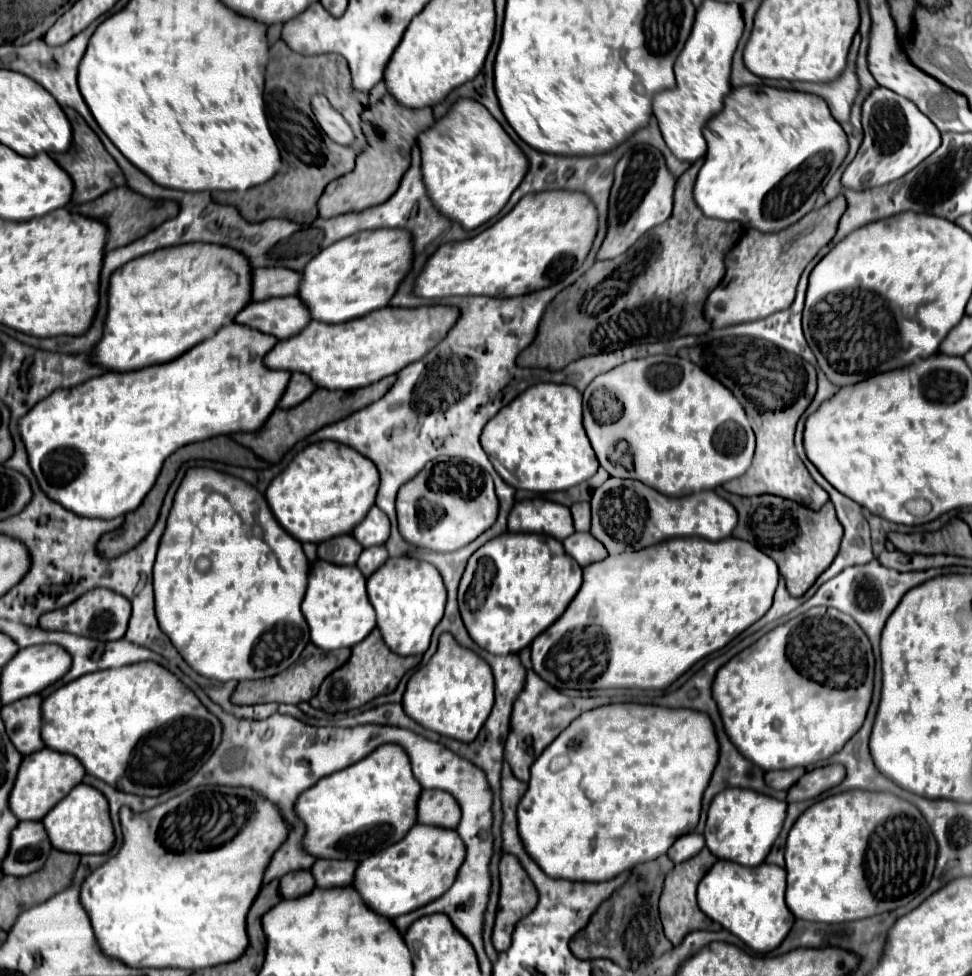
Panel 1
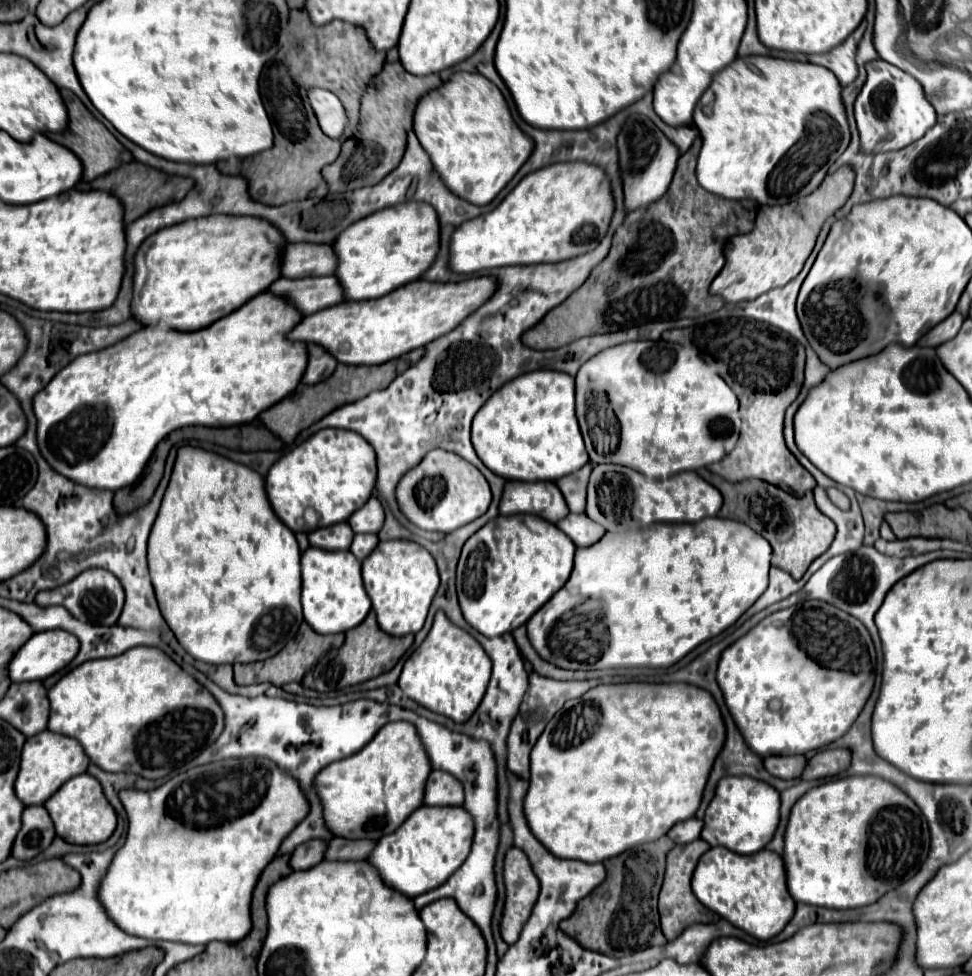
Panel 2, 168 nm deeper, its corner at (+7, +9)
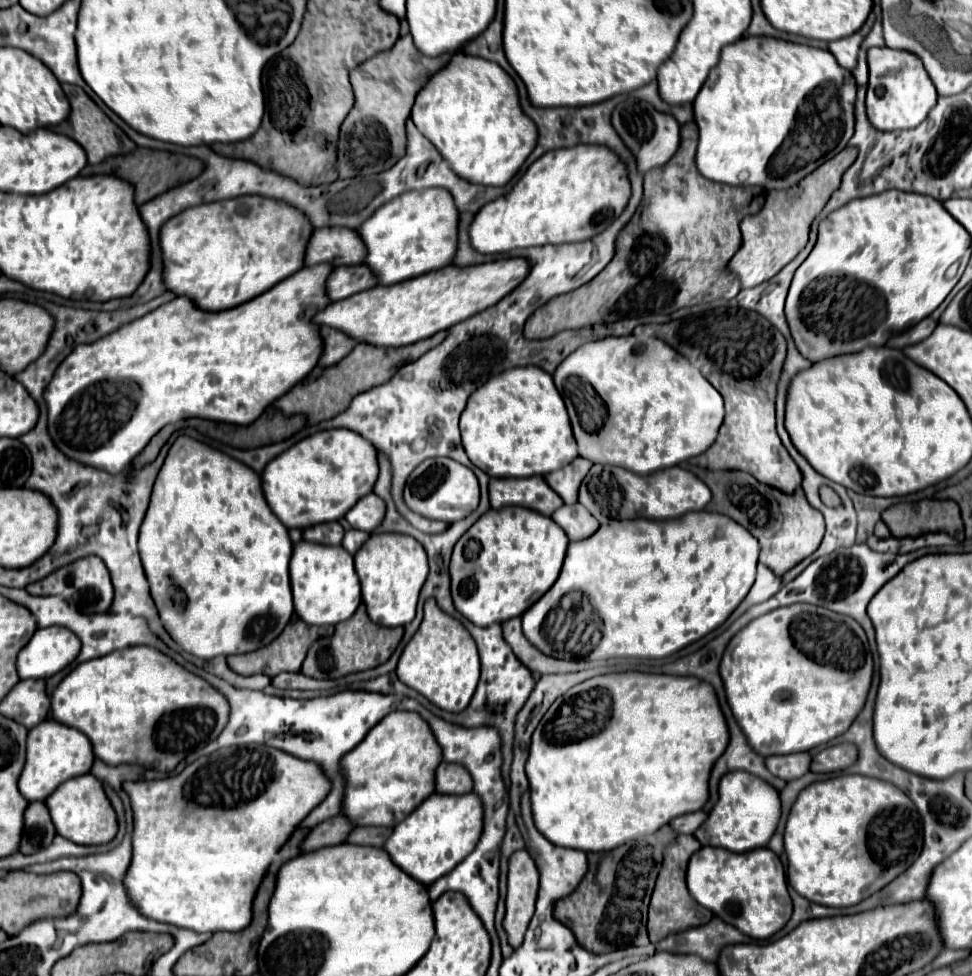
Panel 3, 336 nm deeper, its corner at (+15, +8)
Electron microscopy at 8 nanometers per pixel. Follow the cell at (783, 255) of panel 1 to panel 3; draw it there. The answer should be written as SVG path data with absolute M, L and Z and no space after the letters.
M847 146L845 150L841 150L841 154L825 162L825 166L813 170L809 178L803 178L797 186L793 186L793 190L771 190L767 194L765 206L757 214L743 218L741 222L743 244L729 262L729 270L739 276L743 288L753 288L773 278L787 262L791 262L799 254L799 250L809 240L811 222L823 210L831 194L837 190L843 172L855 162L855 158L857 158L857 148Z

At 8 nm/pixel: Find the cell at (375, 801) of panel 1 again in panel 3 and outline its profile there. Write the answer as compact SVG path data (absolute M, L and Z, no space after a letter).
M395 710L387 714L377 726L371 728L367 738L341 760L343 772L347 776L343 814L357 826L381 826L405 820L425 798L433 794L433 774L439 764L441 764L441 746L437 746L437 740L433 738L429 724L417 712Z

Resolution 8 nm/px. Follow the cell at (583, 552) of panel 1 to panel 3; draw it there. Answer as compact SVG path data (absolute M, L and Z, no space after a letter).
M579 502L573 506L561 506L553 512L551 516L569 536L569 540L583 540L589 538L591 534L597 532L599 522L589 514L589 510L585 510L585 506L581 506Z

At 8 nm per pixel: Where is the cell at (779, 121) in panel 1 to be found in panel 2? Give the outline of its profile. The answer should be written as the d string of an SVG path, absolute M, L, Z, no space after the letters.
M759 57L755 69L757 73L751 71L749 59L735 59L721 73L715 73L713 83L697 101L693 123L703 139L697 181L705 191L723 199L751 199L765 207L787 205L813 193L849 145L851 133L841 101L841 85L829 69L811 63Z

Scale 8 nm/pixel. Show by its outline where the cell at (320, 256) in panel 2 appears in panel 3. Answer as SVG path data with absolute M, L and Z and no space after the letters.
M343 226L315 230L307 244L307 254L305 254L305 266L315 266L321 262L331 262L333 266L351 266L351 264L361 264L363 260L365 260L365 242L357 238L357 230L345 230Z

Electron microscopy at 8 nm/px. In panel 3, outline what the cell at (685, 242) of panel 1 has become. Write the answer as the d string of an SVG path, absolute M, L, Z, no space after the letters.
M691 120L681 126L681 146L675 156L665 162L665 166L657 166L657 170L649 170L645 174L645 194L643 200L633 214L631 222L621 230L617 238L617 252L609 266L595 276L589 284L571 290L569 294L559 294L551 298L545 306L537 308L529 320L525 322L525 338L541 340L549 338L561 330L573 330L593 324L607 324L623 318L637 318L647 314L671 314L679 310L679 290L681 290L681 308L693 306L695 302L709 302L715 298L733 298L741 290L739 280L733 272L727 270L729 260L741 246L739 224L747 214L759 212L765 200L765 194L757 186L721 186L717 182L709 182L697 174L695 152L697 152L699 130Z

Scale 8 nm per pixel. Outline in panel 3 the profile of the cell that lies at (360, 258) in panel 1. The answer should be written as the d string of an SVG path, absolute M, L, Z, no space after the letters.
M447 188L413 190L381 206L373 218L361 224L359 234L367 244L365 264L379 276L379 284L397 284L453 262L459 240L459 210Z

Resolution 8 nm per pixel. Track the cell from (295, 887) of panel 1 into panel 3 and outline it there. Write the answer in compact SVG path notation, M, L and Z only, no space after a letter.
M337 814L325 822L321 822L319 826L315 826L311 830L311 834L303 840L303 852L311 852L323 846L335 846L339 842L343 842L349 836L349 830L353 830L353 822L345 822L343 814Z

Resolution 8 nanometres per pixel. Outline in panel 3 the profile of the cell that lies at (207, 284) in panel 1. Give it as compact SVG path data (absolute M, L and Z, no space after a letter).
M255 194L183 210L161 228L167 290L173 290L177 296L191 296L201 310L235 308L299 272L303 268L301 262L305 262L305 238L311 232L313 226L301 218L301 210L293 210L293 206L277 202L277 198L261 198Z

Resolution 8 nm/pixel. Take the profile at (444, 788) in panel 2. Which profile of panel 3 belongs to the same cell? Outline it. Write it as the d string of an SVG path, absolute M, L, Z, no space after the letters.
M441 762L437 768L437 792L439 794L465 794L473 790L473 778L463 766L455 762Z

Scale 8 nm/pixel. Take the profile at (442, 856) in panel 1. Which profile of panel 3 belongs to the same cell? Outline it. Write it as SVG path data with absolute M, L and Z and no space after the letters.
M431 794L411 816L395 826L385 850L409 876L429 886L453 870L477 846L483 830L483 808L477 794Z

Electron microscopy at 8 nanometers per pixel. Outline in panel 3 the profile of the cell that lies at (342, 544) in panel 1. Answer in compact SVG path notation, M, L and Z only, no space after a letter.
M325 522L325 524L317 524L317 526L311 526L311 528L303 530L303 538L307 542L329 544L329 546L341 544L343 534L345 534L345 530L339 522Z

